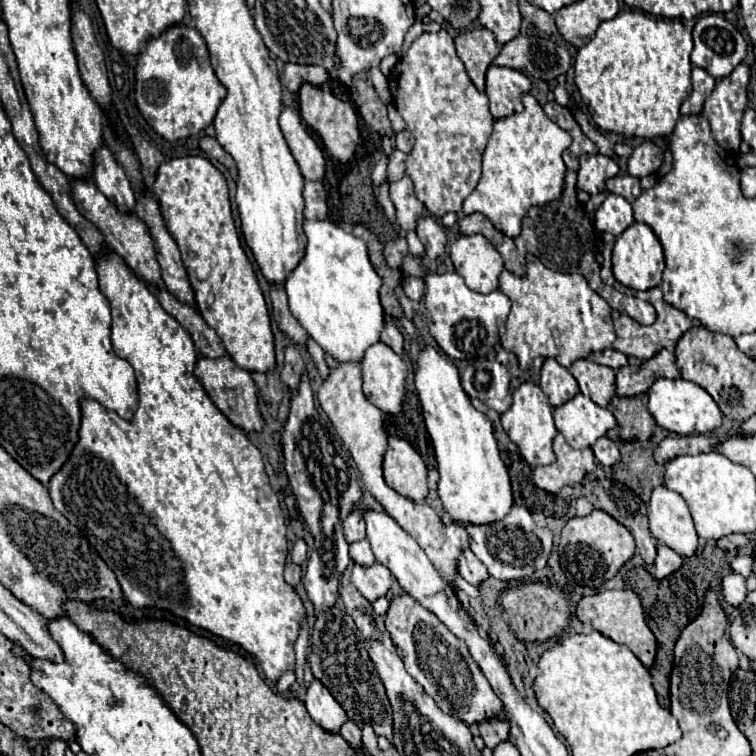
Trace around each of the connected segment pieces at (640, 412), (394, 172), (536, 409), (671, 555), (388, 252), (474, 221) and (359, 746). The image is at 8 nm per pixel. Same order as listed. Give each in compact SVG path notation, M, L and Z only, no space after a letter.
M647 393L635 397L615 395L609 403L609 409L617 419L617 427L607 433L613 441L647 441L653 435L655 419L647 409Z
M399 149L393 151L393 155L389 157L389 167L387 167L389 181L399 181L405 175L405 159L407 159L405 153L401 153Z
M523 383L521 387L517 387L513 391L513 403L511 403L511 407L501 415L501 423L503 423L503 429L507 431L509 439L519 447L521 457L531 467L551 465L555 461L551 443L553 443L553 439L557 435L557 427L553 423L553 415L551 415L551 407L547 403L547 397L545 397L545 393L541 391L539 385L535 385L535 383Z
M659 543L657 545L657 559L653 563L655 579L663 579L663 577L671 575L673 571L677 571L681 567L681 563L683 563L683 559L673 549L669 549L667 545Z
M399 235L399 237L393 239L393 241L389 241L389 243L383 247L385 261L387 261L387 265L389 265L391 269L399 269L407 253L409 253L409 251L407 251L407 241L405 241L403 235Z
M473 213L473 215L463 217L463 219L459 221L459 229L461 229L463 235L481 233L481 235L485 235L495 247L503 243L503 233L497 231L497 229L493 227L493 223L491 223L485 215L481 215L481 213Z
M347 721L343 727L341 727L341 735L343 739L357 751L363 751L363 743L361 743L361 729L353 723L353 721Z

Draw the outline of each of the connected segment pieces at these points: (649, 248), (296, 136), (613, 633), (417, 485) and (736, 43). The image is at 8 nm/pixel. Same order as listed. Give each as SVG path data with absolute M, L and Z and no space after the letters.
M633 223L615 241L615 247L613 247L613 275L625 287L631 287L631 289L637 289L637 291L657 287L661 283L663 269L665 269L663 247L661 247L657 235L653 233L653 229L649 225Z
M283 107L281 115L279 115L279 125L281 125L285 141L291 149L291 155L295 157L303 177L313 179L313 181L323 179L325 157L323 157L319 145L307 133L307 129L301 121L301 115L291 107Z
M625 587L619 591L603 591L603 593L597 593L591 597L583 597L579 601L575 613L577 613L577 619L581 623L589 623L595 631L607 635L615 643L627 645L645 667L651 667L651 663L655 659L657 641L645 623L645 613L643 613L639 595L631 587Z
M389 439L383 457L383 477L391 489L415 503L427 497L427 467L405 439Z
M703 15L693 29L693 51L691 51L691 63L695 67L705 69L715 79L727 77L747 55L747 43L743 35L721 15Z

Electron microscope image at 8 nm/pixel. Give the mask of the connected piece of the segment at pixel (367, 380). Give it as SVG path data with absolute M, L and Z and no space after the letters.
M375 343L365 351L363 367L363 391L367 399L381 411L399 415L405 395L407 365L385 343Z

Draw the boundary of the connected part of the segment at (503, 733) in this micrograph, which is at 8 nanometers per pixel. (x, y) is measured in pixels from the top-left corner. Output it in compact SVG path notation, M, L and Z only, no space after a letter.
M503 717L485 719L477 727L479 727L479 733L481 733L481 737L489 749L493 749L497 743L509 739L509 723Z

